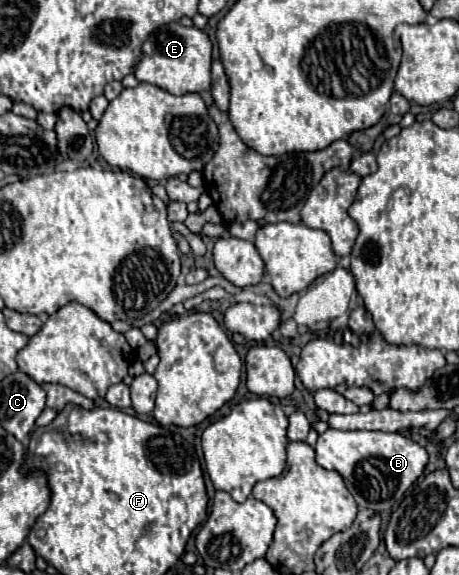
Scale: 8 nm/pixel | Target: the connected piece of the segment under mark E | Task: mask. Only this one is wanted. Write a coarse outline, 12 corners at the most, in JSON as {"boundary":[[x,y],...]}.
{"boundary":[[179,22],[153,30],[135,64],[171,94],[209,90],[211,40]]}

